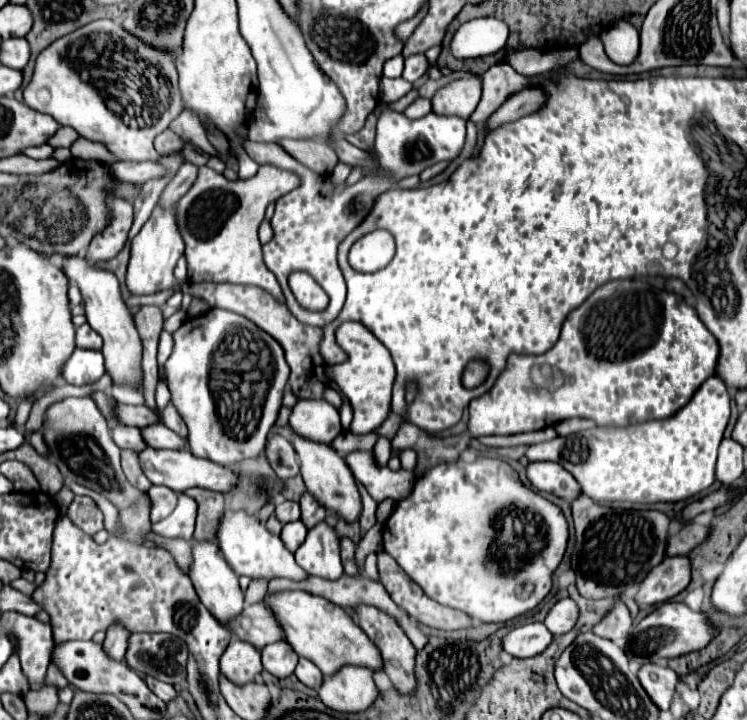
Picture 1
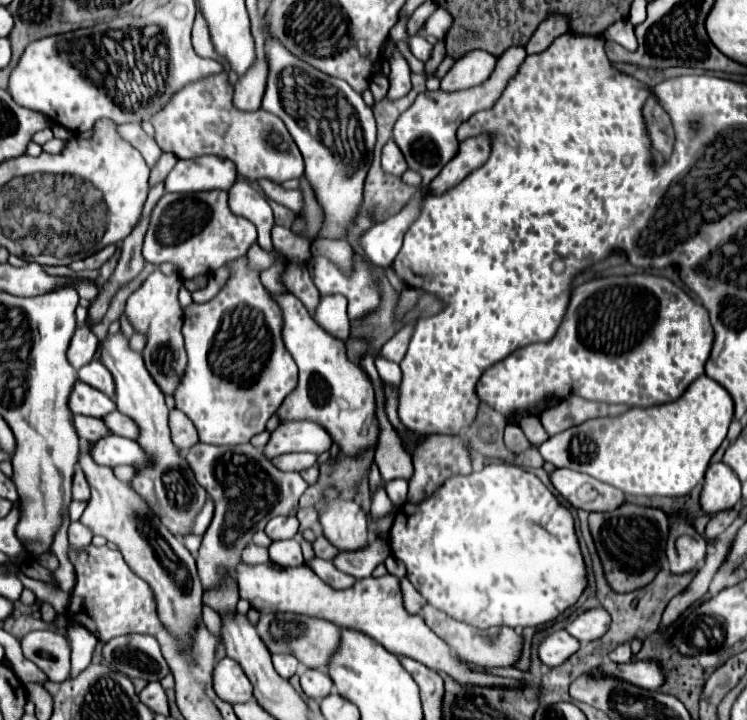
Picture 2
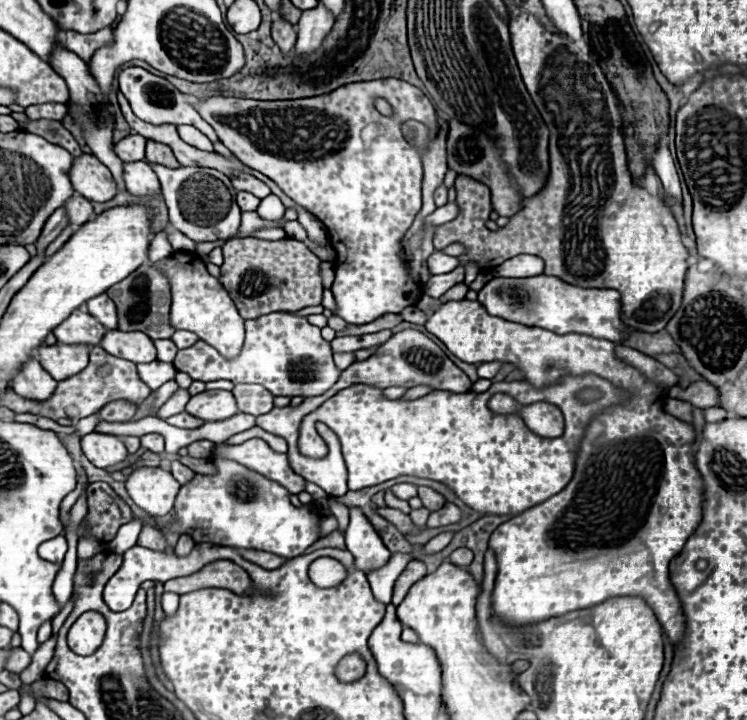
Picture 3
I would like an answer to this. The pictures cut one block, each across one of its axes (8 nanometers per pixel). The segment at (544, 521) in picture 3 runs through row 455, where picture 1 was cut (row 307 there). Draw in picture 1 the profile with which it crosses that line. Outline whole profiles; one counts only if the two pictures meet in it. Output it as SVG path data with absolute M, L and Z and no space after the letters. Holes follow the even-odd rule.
M616 280L596 288L588 300L574 308L564 320L558 342L540 356L520 356L510 354L506 370L498 376L490 392L480 398L474 398L468 406L468 426L466 432L470 438L486 434L520 434L542 430L554 426L568 418L588 418L596 426L624 428L648 420L662 420L674 416L700 388L704 380L714 376L718 366L720 346L710 330L702 324L696 310L684 302L682 296L670 294L658 288L652 288L644 280ZM636 356L638 362L630 366L630 358ZM536 364L558 366L566 378L566 386L550 392L538 388L530 380L530 368ZM636 400L636 402L632 402Z

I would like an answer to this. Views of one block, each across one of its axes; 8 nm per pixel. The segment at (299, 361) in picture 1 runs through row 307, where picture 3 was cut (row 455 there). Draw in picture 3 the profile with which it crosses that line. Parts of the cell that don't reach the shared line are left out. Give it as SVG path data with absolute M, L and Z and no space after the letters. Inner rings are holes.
M246 440L246 444L238 446L214 446L212 454L244 464L246 468L278 482L290 494L304 490L306 480L302 480L302 476L290 468L288 456L274 452L264 440Z

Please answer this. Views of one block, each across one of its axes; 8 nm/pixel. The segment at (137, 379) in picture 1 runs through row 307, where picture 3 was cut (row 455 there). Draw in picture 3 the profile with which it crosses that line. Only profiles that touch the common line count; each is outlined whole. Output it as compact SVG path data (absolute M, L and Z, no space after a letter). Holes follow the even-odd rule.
M90 432L80 438L80 444L82 444L84 456L98 468L112 466L116 462L122 462L128 456L124 442L112 434Z

